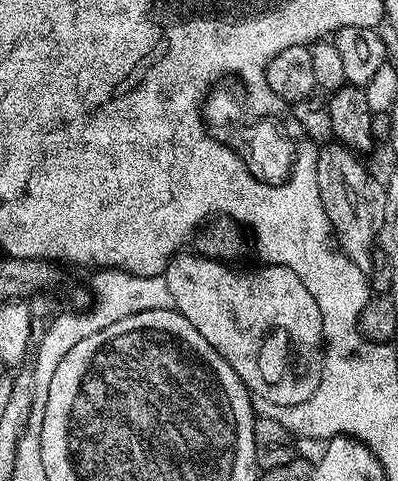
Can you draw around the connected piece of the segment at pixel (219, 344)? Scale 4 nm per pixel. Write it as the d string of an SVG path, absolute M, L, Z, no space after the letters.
M181 251L169 261L162 276L166 287L170 287L170 295L176 312L181 313L186 319L190 319L194 331L198 331L198 335L202 335L202 339L206 339L206 343L210 343L210 347L214 347L214 351L218 351L218 355L222 355L222 359L226 359L226 363L230 363L230 367L234 367L234 371L242 379L249 394L255 395L257 398L260 396L262 400L276 405L275 407L300 405L306 399L310 399L310 395L314 395L314 391L322 379L322 367L324 366L322 311L318 311L318 303L314 303L314 295L310 295L310 291L306 291L306 283L302 283L302 279L298 279L298 275L294 275L294 271L281 265L267 263L261 264L259 267L261 269L236 269L240 267L233 267L223 261L211 261L209 257L201 257L192 251Z

